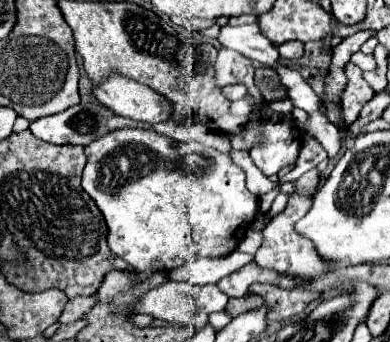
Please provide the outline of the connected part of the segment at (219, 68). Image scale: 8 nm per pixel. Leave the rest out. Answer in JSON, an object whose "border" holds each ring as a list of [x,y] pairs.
{"border":[[[221,49],[215,63],[215,71],[221,87],[231,83],[243,83],[247,85],[248,93],[257,107],[262,106],[266,101],[254,83],[253,61],[247,59],[245,55],[231,49]]]}

